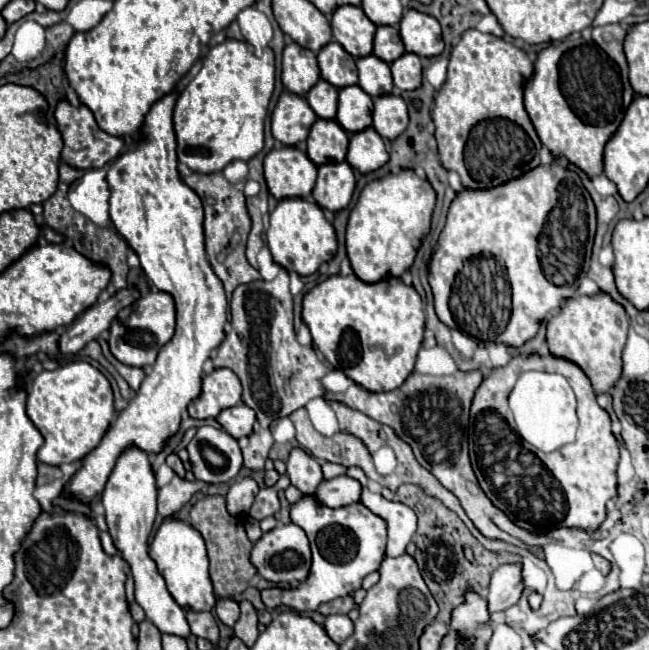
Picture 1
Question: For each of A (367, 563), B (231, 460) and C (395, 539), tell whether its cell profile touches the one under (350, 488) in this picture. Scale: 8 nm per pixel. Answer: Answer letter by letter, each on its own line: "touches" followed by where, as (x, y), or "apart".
A: touches (330, 506)
B: apart
C: touches (360, 493)

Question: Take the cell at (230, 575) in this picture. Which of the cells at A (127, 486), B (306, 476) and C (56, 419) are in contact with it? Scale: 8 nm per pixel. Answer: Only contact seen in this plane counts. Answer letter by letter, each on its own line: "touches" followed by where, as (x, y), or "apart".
A: apart
B: apart
C: apart

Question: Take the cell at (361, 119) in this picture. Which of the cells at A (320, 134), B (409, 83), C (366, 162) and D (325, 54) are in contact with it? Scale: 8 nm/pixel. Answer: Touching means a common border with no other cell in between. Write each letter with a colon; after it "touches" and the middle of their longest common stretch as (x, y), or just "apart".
A: touches (341, 126)
B: apart
C: touches (360, 130)
D: touches (348, 85)

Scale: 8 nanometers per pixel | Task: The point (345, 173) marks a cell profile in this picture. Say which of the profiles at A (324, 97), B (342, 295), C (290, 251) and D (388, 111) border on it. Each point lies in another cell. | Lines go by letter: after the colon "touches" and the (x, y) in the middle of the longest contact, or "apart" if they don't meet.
A: apart
B: apart
C: touches (318, 204)
D: apart

